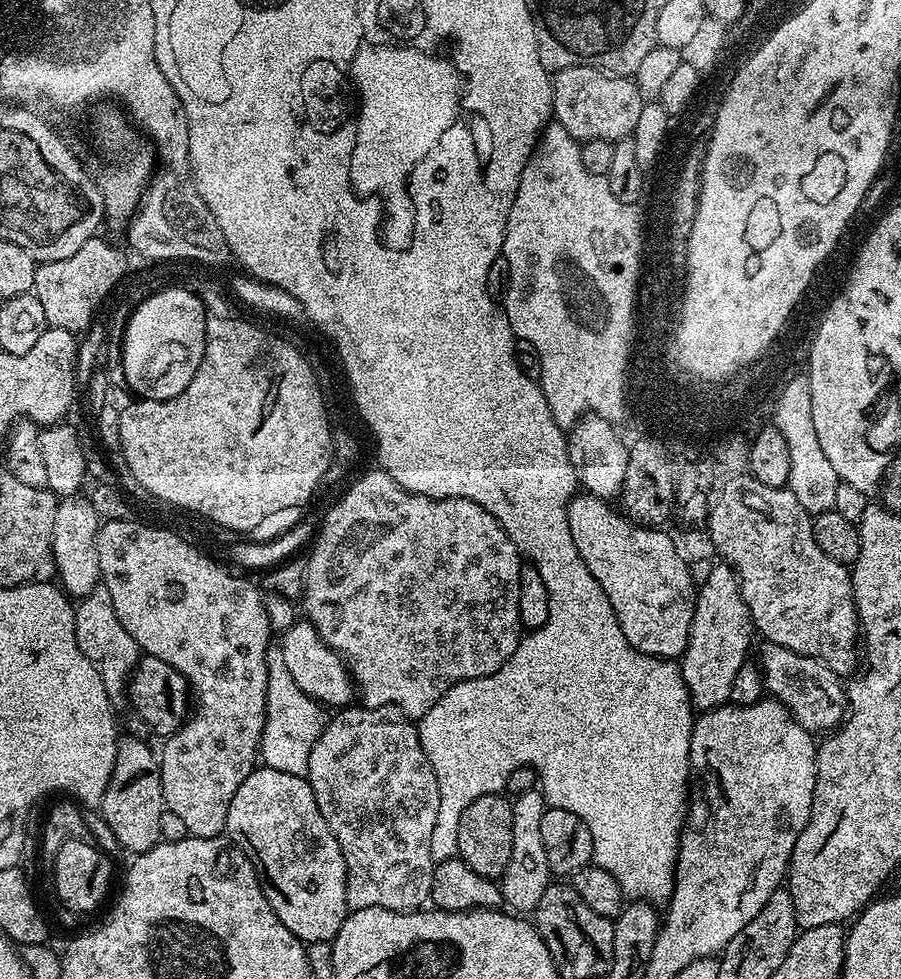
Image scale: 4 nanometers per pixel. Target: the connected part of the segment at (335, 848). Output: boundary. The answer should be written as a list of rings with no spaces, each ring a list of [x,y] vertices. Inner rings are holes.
[[[267,766],[257,767],[249,776],[241,779],[238,790],[234,794],[234,802],[230,802],[230,810],[226,814],[226,832],[232,835],[232,840],[245,852],[247,859],[254,865],[255,871],[262,877],[262,887],[264,896],[270,902],[270,906],[278,914],[282,926],[290,930],[301,942],[308,944],[323,944],[335,940],[338,930],[344,925],[344,920],[348,917],[350,911],[348,907],[348,871],[342,850],[326,822],[322,818],[322,810],[318,810],[318,802],[314,798],[314,790],[308,785],[307,779],[303,776],[294,774],[282,774],[282,770],[274,770]]]

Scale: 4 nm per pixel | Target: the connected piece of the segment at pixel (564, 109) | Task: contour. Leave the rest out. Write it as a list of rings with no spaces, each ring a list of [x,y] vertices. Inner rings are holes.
[[[591,66],[563,68],[552,80],[552,116],[577,142],[629,139],[645,103],[635,79],[614,76]]]

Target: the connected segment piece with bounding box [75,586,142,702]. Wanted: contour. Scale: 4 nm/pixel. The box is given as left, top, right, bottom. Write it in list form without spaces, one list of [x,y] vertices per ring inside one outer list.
[[[97,586],[93,592],[89,592],[75,605],[76,610],[76,641],[80,648],[86,648],[90,654],[90,659],[96,665],[98,674],[102,680],[106,680],[105,690],[110,690],[109,700],[119,702],[125,699],[128,691],[128,681],[132,679],[132,672],[140,663],[142,655],[140,648],[130,638],[130,634],[120,632],[118,622],[112,620],[113,614],[108,610],[110,590],[102,586]]]

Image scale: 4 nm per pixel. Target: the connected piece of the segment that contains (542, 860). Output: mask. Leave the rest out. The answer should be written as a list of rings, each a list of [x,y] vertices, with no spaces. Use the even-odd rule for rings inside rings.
[[[543,791],[524,792],[520,797],[512,800],[512,817],[514,818],[514,846],[510,850],[510,862],[506,866],[503,876],[499,877],[500,894],[503,903],[507,905],[513,913],[532,914],[539,908],[544,900],[544,895],[550,891],[550,883],[553,879],[552,871],[546,858],[546,846],[542,844],[542,818],[546,807]]]

